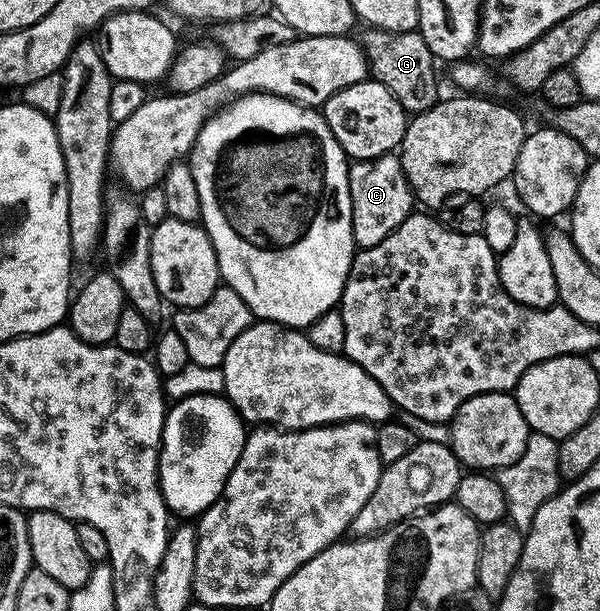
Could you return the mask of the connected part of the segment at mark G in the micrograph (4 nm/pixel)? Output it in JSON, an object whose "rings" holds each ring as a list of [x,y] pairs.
{"rings":[[[364,30],[361,46],[367,55],[367,66],[370,74],[381,85],[385,85],[397,97],[404,111],[418,113],[427,111],[440,102],[439,79],[435,76],[437,60],[431,54],[429,45],[414,31],[380,31]]]}

